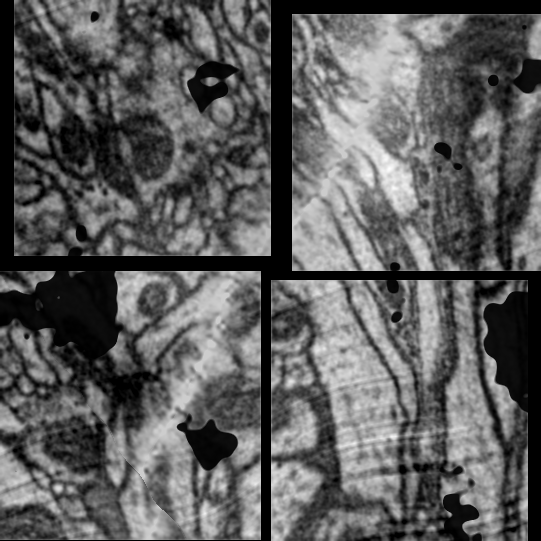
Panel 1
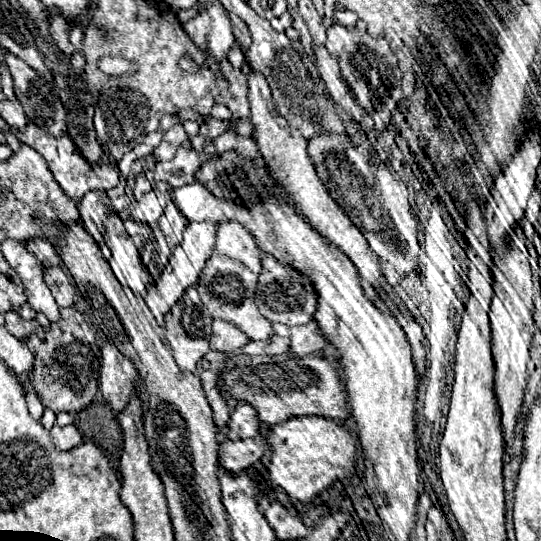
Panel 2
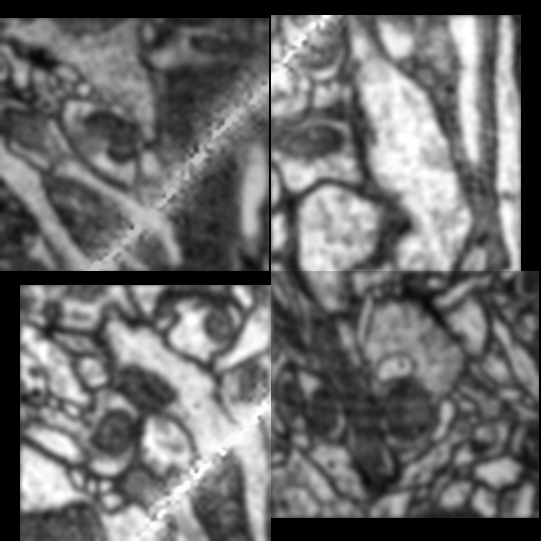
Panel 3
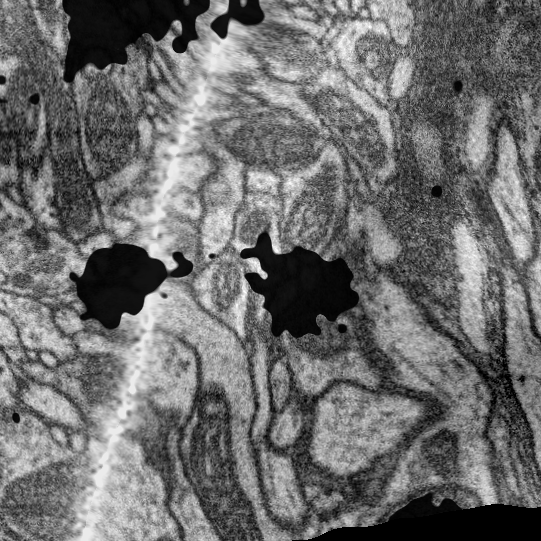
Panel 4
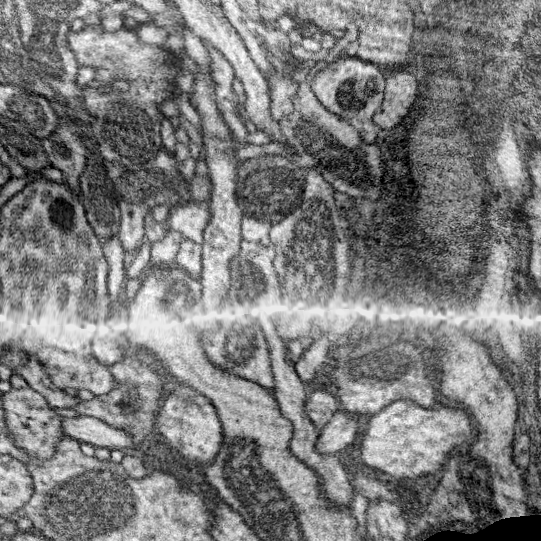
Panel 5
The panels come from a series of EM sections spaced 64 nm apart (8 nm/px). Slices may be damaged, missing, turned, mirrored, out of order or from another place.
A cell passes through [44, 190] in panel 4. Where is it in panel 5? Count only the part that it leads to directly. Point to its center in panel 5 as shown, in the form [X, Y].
[66, 153]

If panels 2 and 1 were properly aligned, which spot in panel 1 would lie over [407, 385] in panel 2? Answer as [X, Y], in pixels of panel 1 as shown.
[396, 423]

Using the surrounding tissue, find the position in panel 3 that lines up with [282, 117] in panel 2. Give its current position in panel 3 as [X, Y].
[21, 162]

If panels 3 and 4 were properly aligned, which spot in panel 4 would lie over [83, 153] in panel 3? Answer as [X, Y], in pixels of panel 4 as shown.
[355, 74]

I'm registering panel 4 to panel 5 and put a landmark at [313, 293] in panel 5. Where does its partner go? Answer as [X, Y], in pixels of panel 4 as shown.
[306, 231]

